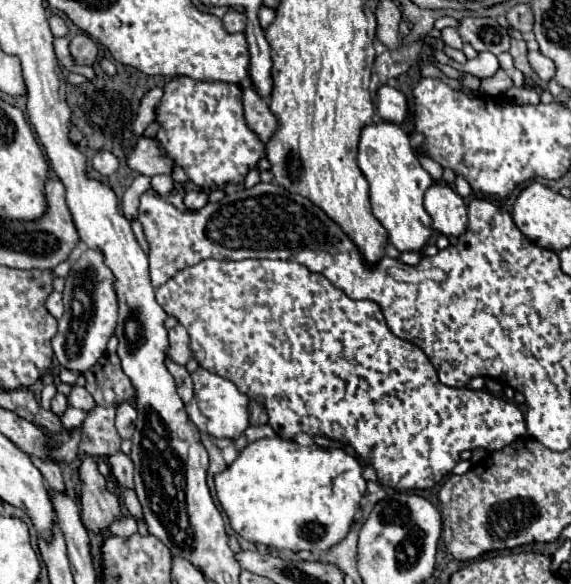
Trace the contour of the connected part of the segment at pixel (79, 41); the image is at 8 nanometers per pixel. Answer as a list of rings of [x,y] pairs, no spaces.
[[[85,34],[75,36],[75,38],[71,40],[69,48],[71,48],[73,58],[75,58],[79,64],[89,64],[89,66],[91,66],[91,64],[97,60],[97,46],[95,46],[95,42],[93,42],[89,36],[85,36]]]

